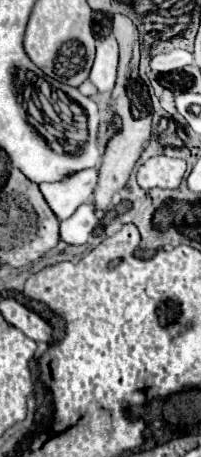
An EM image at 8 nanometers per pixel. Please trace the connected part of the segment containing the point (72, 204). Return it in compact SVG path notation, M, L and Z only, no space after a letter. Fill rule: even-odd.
M83 170L63 182L39 186L45 202L59 220L67 220L81 206L91 202L97 186L97 170Z

